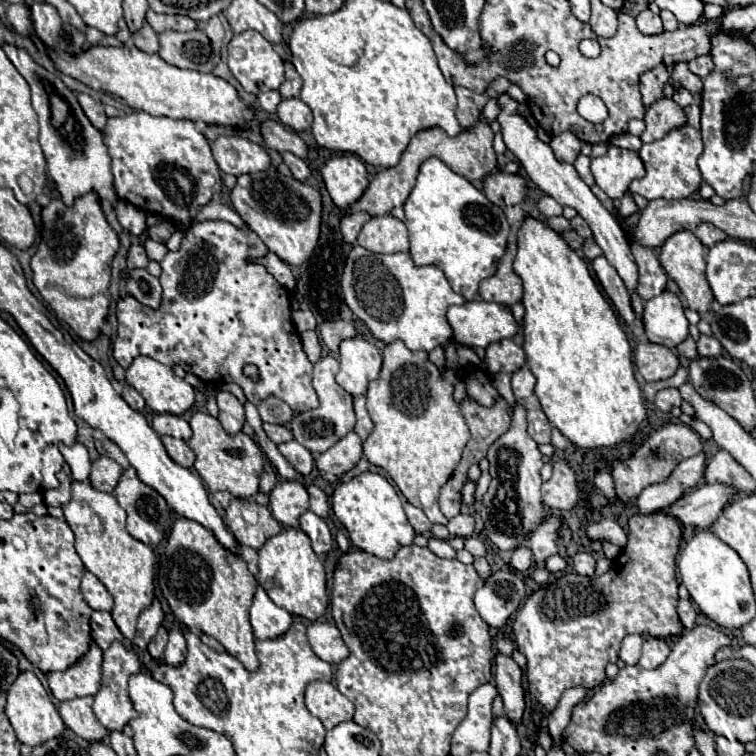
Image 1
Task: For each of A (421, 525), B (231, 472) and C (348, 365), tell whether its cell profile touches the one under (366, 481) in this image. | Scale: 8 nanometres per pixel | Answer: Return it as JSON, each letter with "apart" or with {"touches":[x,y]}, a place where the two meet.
{"A":{"touches":[408,519]},"B":"apart","C":"apart"}

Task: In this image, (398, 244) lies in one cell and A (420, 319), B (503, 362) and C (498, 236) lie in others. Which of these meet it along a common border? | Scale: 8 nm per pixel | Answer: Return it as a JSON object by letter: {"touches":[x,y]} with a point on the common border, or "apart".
{"A":{"touches":[380,252]},"B":"apart","C":{"touches":[408,235]}}

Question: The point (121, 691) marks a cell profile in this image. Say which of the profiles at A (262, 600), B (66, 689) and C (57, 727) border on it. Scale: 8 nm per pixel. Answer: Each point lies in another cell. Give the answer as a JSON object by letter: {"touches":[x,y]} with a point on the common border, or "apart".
{"A":"apart","B":{"touches":[101,674]},"C":"apart"}

